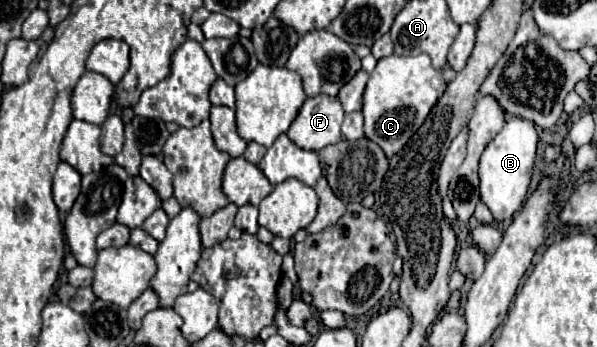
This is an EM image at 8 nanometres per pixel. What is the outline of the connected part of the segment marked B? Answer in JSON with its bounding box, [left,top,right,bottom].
[480,118,538,222]

